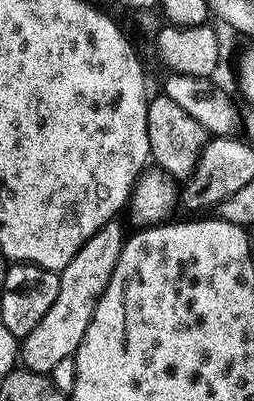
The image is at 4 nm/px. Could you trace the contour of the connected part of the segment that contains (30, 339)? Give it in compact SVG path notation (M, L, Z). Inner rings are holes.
M119 221L109 222L79 250L75 260L61 272L59 292L57 301L53 301L53 309L49 309L41 325L37 325L37 329L33 329L33 333L22 340L21 363L26 370L50 376L54 367L61 366L66 359L68 362L74 356L93 321L97 304L104 294L103 285L110 277L111 270L120 266L119 254L123 251L124 242L122 225Z

